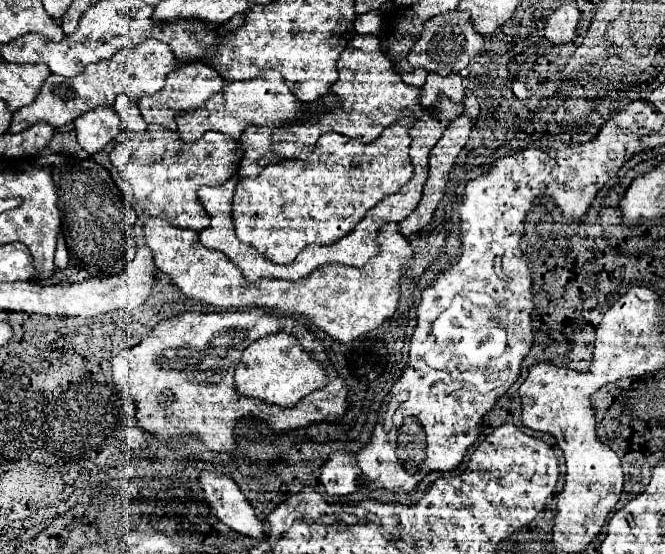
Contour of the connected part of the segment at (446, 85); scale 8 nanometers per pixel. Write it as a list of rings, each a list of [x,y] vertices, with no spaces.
[[[428,73],[428,79],[422,87],[420,103],[423,106],[433,106],[440,97],[448,97],[452,103],[462,103],[466,97],[466,85],[460,75],[440,77],[436,73]]]

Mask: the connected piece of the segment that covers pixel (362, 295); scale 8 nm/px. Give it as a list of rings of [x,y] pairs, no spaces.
[[[150,217],[144,223],[144,235],[154,253],[156,267],[164,271],[184,295],[220,309],[268,307],[266,309],[284,317],[304,317],[340,343],[350,343],[362,333],[374,331],[394,315],[400,299],[402,271],[414,257],[414,249],[400,233],[398,223],[386,223],[378,233],[380,253],[360,269],[348,265],[322,265],[300,281],[263,278],[249,282],[224,253],[200,245],[196,231],[178,229],[162,223],[158,217]]]

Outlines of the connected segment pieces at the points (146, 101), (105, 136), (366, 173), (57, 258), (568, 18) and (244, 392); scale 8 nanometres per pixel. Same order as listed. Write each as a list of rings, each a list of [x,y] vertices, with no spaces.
[[[188,63],[176,71],[172,71],[166,79],[166,85],[162,91],[154,93],[154,95],[148,95],[148,97],[142,97],[138,101],[138,107],[140,107],[140,113],[144,117],[146,123],[158,123],[158,125],[164,125],[166,129],[170,131],[176,131],[176,115],[178,113],[184,113],[184,111],[194,111],[196,107],[200,107],[210,95],[218,93],[228,81],[224,81],[216,69],[208,67],[208,65],[202,65],[202,63]]]
[[[100,107],[80,115],[76,121],[76,133],[80,147],[94,155],[104,149],[120,133],[120,117],[114,107]]]
[[[416,117],[398,121],[396,125],[384,129],[384,133],[370,143],[362,143],[336,132],[324,133],[316,143],[316,149],[306,159],[284,159],[270,163],[254,179],[240,179],[234,193],[232,219],[236,235],[242,243],[256,247],[262,255],[274,263],[292,263],[298,253],[312,245],[330,245],[348,235],[356,223],[384,197],[398,193],[404,183],[412,179],[414,167],[410,163],[410,135],[408,129],[414,125]]]
[[[62,235],[58,239],[58,249],[56,249],[56,255],[54,255],[54,265],[56,265],[58,271],[64,271],[68,267],[68,251],[66,251],[66,243],[64,243]]]
[[[566,1],[560,9],[556,9],[548,17],[548,23],[544,27],[546,39],[550,43],[554,43],[554,45],[574,41],[576,29],[578,29],[578,21],[580,21],[580,11],[576,9],[576,5],[572,1]]]
[[[286,331],[270,333],[268,337],[252,341],[242,353],[234,379],[242,397],[260,399],[280,407],[294,407],[300,399],[304,399],[312,391],[322,389],[328,383],[328,375],[322,363],[300,345],[298,337]]]

